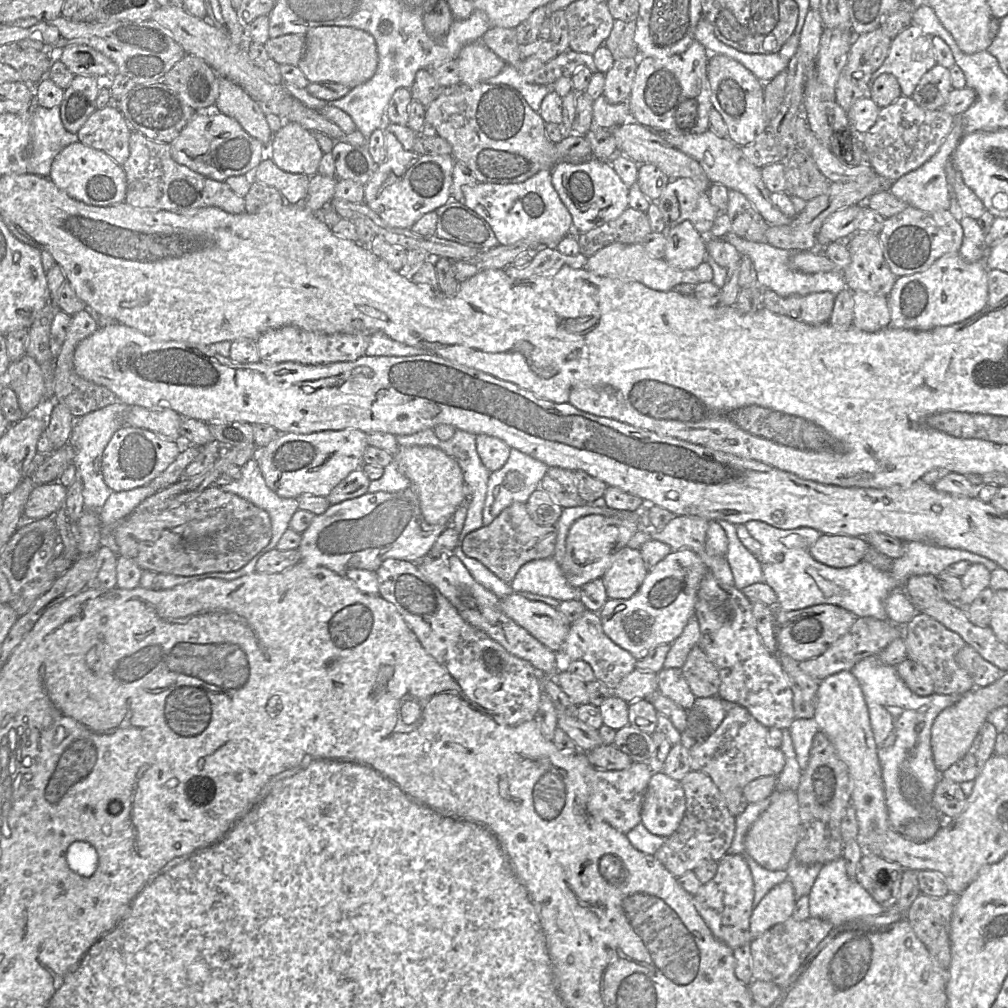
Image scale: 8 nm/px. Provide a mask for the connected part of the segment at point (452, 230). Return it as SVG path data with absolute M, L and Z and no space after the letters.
M450 199L435 212L436 237L479 250L488 250L499 245L488 222L465 204Z

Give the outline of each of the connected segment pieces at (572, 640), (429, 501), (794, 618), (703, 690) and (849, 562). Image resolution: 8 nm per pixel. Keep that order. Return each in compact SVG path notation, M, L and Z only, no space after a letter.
M587 609L570 624L560 656L565 660L583 660L588 663L595 678L613 690L625 676L635 669L637 661L627 650L615 644L604 633L599 614Z
M420 445L400 446L393 460L416 491L424 520L431 525L449 525L458 507L468 500L459 464L439 448Z
M817 605L795 611L775 611L778 651L798 662L822 655L844 636L858 619L853 613L834 605Z
M700 645L689 652L682 673L697 698L719 695L719 673Z
M822 534L811 546L810 554L824 565L847 568L863 561L868 547L863 537Z

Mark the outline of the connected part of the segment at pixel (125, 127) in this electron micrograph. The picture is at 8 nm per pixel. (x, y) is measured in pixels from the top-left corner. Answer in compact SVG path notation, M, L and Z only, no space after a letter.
M115 104L96 109L77 132L78 140L91 148L101 150L119 165L129 156L132 129Z

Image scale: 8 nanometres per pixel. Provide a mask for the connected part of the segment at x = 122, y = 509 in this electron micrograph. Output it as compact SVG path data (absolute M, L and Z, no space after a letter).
M150 485L120 492L113 491L104 506L98 510L102 535L110 533L111 527L130 515L144 499L156 492Z

